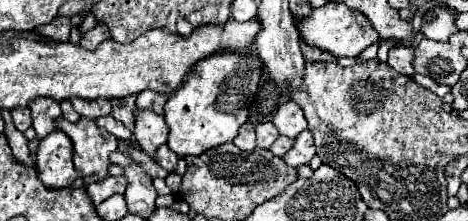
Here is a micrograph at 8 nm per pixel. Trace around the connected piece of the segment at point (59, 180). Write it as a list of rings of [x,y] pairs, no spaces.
[[[53,130],[41,140],[37,150],[35,170],[39,180],[47,188],[67,188],[77,178],[79,172],[73,166],[73,142],[61,130]]]

